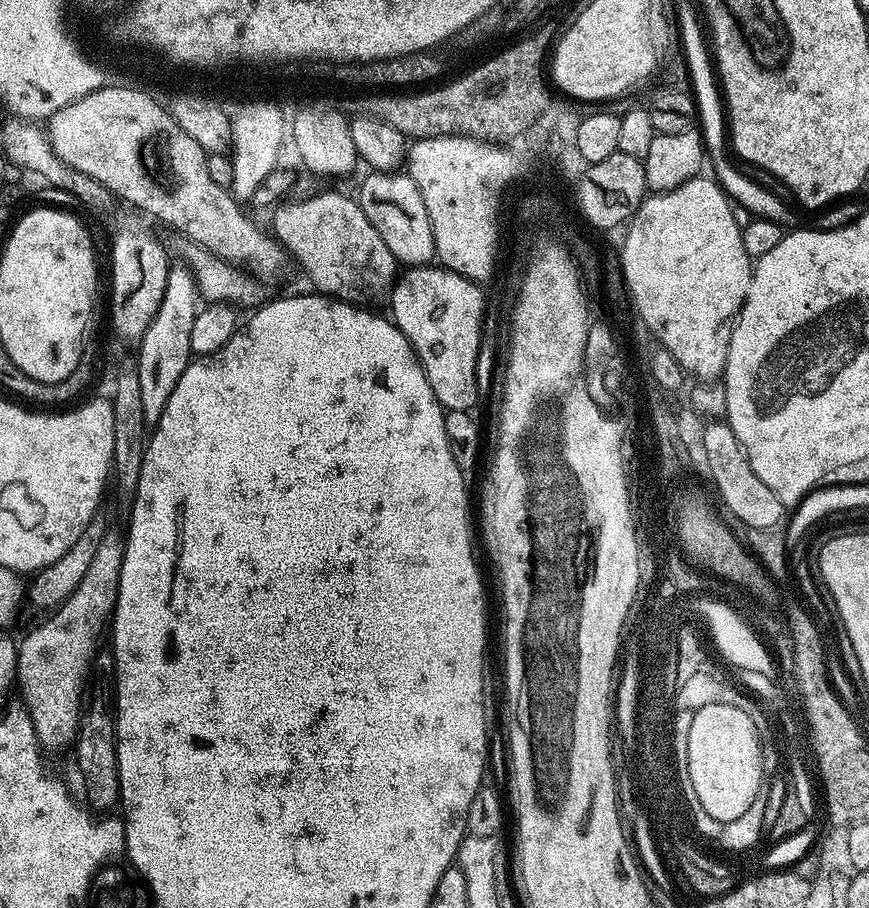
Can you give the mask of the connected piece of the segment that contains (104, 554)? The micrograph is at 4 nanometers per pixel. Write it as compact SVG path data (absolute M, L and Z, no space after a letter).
M105 534L82 577L82 582L74 590L74 594L59 608L51 613L49 620L44 620L25 640L19 641L18 670L16 671L16 684L18 696L22 699L22 707L28 711L28 717L36 721L35 733L48 745L63 744L69 736L77 736L80 729L82 709L85 707L84 687L88 684L88 671L93 671L94 661L101 647L100 635L105 635L109 627L112 614L116 611L118 586L120 585L120 571L124 557L124 540L121 537Z

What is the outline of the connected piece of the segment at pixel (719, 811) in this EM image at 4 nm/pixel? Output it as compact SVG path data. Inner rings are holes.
M708 704L697 709L690 724L689 772L698 800L711 818L733 822L745 814L766 780L763 767L754 758L750 714L724 704Z

